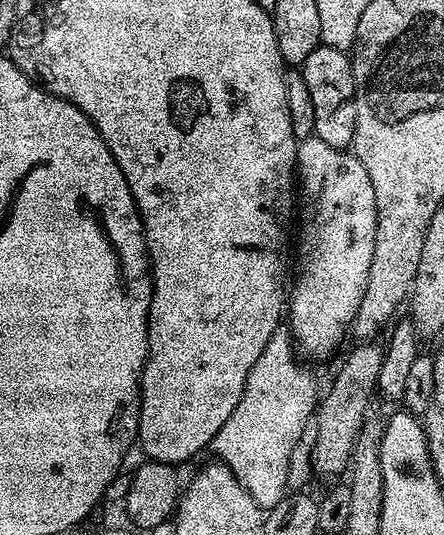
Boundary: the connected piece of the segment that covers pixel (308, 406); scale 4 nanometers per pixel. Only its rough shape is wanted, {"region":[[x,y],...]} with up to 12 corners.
{"region":[[280,326],[209,446],[264,510],[321,399]]}

